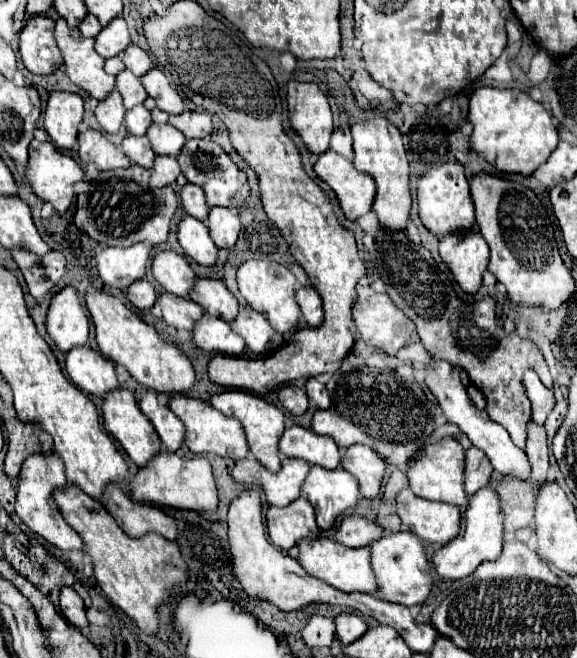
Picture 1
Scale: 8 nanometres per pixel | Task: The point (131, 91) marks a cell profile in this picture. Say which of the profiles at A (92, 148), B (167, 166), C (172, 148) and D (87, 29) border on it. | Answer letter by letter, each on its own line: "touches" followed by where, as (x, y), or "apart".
A: apart
B: apart
C: apart
D: apart

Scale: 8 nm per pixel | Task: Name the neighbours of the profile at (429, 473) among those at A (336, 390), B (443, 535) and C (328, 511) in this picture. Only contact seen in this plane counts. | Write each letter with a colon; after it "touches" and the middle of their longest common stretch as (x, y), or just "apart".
A: touches (414, 455)
B: touches (433, 500)
C: apart

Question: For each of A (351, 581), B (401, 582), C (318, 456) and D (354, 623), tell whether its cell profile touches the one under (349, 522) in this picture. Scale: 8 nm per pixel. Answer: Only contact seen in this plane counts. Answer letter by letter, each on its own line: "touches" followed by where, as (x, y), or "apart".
A: touches (348, 546)
B: touches (377, 539)
C: apart
D: apart

